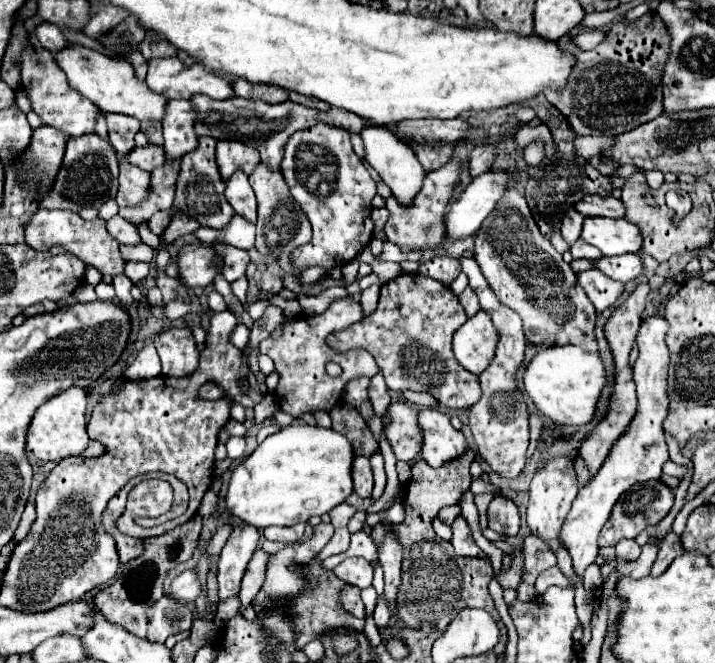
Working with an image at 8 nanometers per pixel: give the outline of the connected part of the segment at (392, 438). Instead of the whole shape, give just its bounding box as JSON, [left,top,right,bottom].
[386,402,422,462]

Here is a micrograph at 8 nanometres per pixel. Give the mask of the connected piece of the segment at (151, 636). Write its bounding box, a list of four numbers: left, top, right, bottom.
[148,596,194,642]

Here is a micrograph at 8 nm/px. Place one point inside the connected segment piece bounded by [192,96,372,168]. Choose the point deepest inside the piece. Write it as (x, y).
(267, 127)

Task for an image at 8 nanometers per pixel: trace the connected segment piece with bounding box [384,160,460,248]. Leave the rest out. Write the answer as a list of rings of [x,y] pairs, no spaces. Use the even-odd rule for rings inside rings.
[[[450,160],[440,170],[428,172],[418,198],[414,198],[414,204],[408,208],[398,206],[394,196],[390,196],[386,200],[386,208],[390,212],[390,218],[384,226],[384,230],[386,230],[386,236],[390,242],[394,242],[396,246],[408,246],[408,248],[426,248],[426,246],[436,248],[436,246],[440,246],[442,240],[446,240],[444,216],[446,216],[446,210],[450,206],[454,186],[458,182],[458,166],[460,164],[456,160]]]

